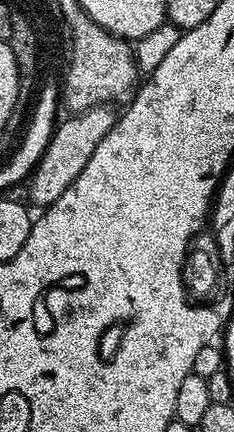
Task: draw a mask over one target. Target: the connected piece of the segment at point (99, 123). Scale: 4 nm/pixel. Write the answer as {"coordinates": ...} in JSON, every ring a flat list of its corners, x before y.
{"coordinates":[[99,104,93,108,87,108,84,112,69,115,69,120,62,121,63,119,61,119,55,125,52,137,48,139,48,148,41,154,40,161,36,163,35,169,27,181,27,184,29,183,29,198,27,197,27,199,33,205,36,203,37,209,43,210,49,204,58,202,58,198,62,198,62,194,66,194,66,190,74,182,74,178,78,178,78,174,82,174,82,169,86,167,86,162,90,162,98,142,102,142,102,138,106,138,106,134,110,134,110,130,117,122,117,109,112,108,115,107]]}

